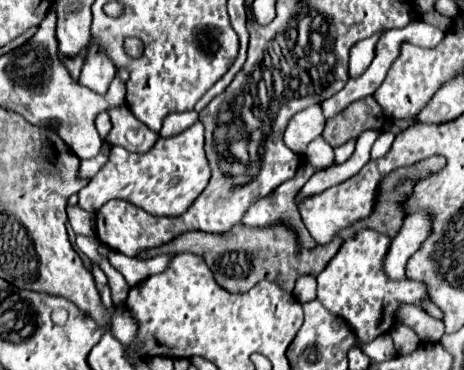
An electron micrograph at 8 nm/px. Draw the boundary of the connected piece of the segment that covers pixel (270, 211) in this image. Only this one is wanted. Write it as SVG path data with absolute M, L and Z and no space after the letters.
M304 162L298 168L298 172L292 180L278 186L270 196L266 196L266 198L258 200L256 204L252 204L248 208L248 212L244 214L242 222L246 226L258 226L258 228L284 224L286 228L292 228L292 232L296 232L298 242L300 242L302 248L306 248L306 250L316 248L316 242L312 240L312 236L304 228L302 220L300 220L300 214L298 214L298 206L294 202L298 190L306 184L306 180L314 172L316 172L316 168L312 168L308 162Z

